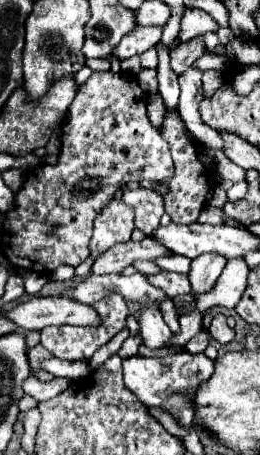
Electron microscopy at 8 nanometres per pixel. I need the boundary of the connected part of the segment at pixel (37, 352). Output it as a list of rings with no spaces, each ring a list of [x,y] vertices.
[[[37,344],[37,346],[33,346],[33,348],[27,348],[27,358],[29,358],[31,370],[33,370],[33,372],[39,372],[39,370],[43,370],[43,368],[41,368],[41,362],[51,360],[53,354],[49,354],[49,350],[45,350],[41,344]]]

